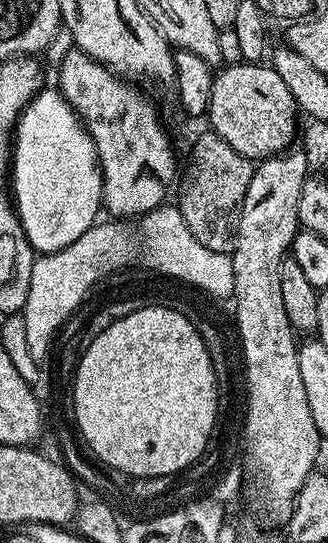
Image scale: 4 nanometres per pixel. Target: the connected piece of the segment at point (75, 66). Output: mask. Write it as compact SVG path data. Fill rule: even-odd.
M71 49L71 54L62 58L62 67L58 70L57 89L61 90L66 103L78 114L78 119L86 126L92 136L98 153L98 167L102 169L102 205L105 213L134 214L141 216L149 210L163 205L166 185L174 178L174 150L170 147L170 138L158 119L158 110L141 94L137 85L123 80L101 66L95 58L89 58L81 50Z

